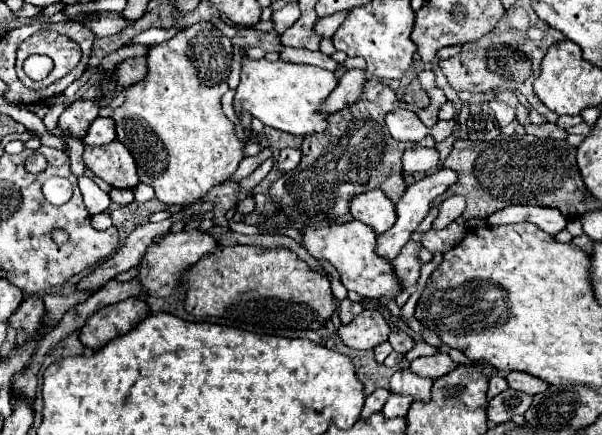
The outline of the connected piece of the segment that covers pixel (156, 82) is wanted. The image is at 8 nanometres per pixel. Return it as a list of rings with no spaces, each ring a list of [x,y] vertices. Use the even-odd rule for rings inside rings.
[[[200,21],[182,29],[176,37],[162,45],[150,47],[146,53],[148,75],[134,83],[124,97],[124,103],[110,115],[116,123],[116,139],[128,147],[138,165],[142,183],[152,185],[156,197],[168,205],[188,205],[206,195],[212,187],[224,183],[242,161],[244,141],[236,137],[234,123],[224,115],[220,99],[228,91],[228,73],[234,47],[210,21]]]

